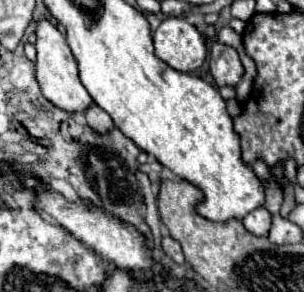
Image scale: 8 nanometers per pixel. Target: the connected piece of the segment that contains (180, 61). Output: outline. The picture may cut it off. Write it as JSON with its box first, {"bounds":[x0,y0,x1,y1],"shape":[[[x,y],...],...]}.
{"bounds":[153,17,207,73],"shape":[[[167,17],[153,33],[153,43],[155,55],[183,73],[199,69],[207,55],[201,33],[183,17]]]}

